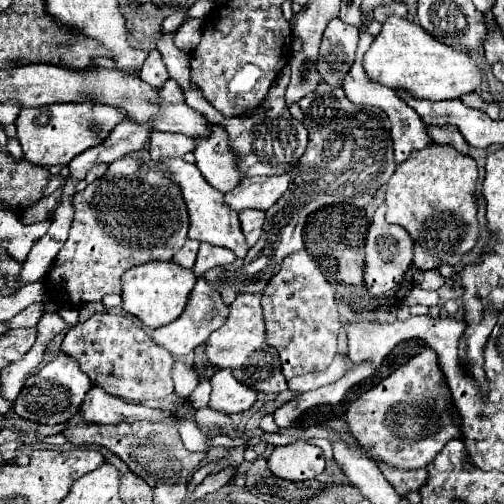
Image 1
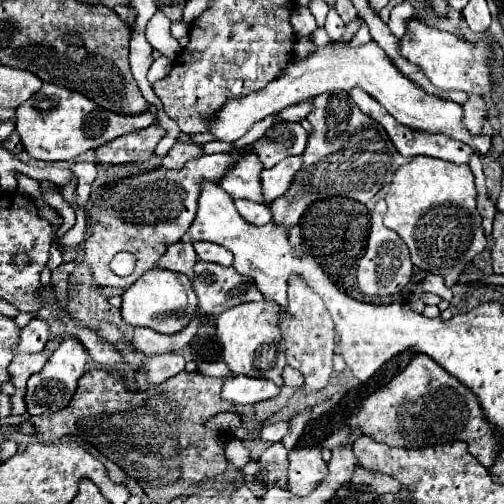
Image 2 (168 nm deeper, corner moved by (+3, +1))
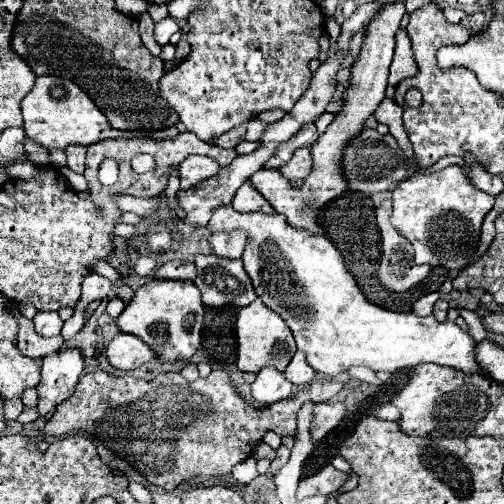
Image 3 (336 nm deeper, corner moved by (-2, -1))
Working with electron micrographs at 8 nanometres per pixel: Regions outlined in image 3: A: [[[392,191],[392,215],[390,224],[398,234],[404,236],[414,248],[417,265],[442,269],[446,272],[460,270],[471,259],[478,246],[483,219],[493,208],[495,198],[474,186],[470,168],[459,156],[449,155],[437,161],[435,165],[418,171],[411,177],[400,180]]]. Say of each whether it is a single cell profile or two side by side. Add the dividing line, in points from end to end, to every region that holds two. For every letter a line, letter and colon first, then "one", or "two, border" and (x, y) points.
A: two, border (426, 172), (436, 171), (446, 165), (455, 164), (464, 177), (472, 183)

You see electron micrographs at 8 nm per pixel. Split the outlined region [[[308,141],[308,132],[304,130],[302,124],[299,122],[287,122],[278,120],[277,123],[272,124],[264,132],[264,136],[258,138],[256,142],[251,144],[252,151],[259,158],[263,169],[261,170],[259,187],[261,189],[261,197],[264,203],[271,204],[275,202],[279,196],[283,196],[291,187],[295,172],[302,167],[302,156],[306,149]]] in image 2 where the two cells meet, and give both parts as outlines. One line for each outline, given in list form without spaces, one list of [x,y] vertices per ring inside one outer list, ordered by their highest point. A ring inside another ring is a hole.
[[[278,120],[250,148],[259,158],[263,169],[267,169],[288,156],[303,154],[307,141],[308,132],[302,124]]]
[[[294,155],[284,158],[273,168],[262,169],[259,187],[264,203],[271,204],[279,196],[283,196],[288,187],[291,187],[295,172],[298,172],[300,167],[302,167],[302,156]]]

